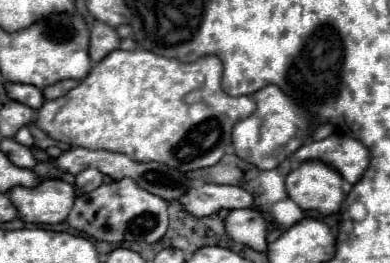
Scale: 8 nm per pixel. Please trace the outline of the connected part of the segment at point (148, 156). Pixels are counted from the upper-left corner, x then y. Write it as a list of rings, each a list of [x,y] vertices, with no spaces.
[[[111,51],[91,73],[63,99],[45,101],[37,111],[35,125],[49,137],[73,147],[105,149],[123,153],[137,163],[161,163],[183,173],[215,165],[231,149],[231,127],[255,111],[255,101],[247,95],[229,97],[221,91],[221,61],[215,55],[197,59],[195,63],[179,63],[151,51]]]

